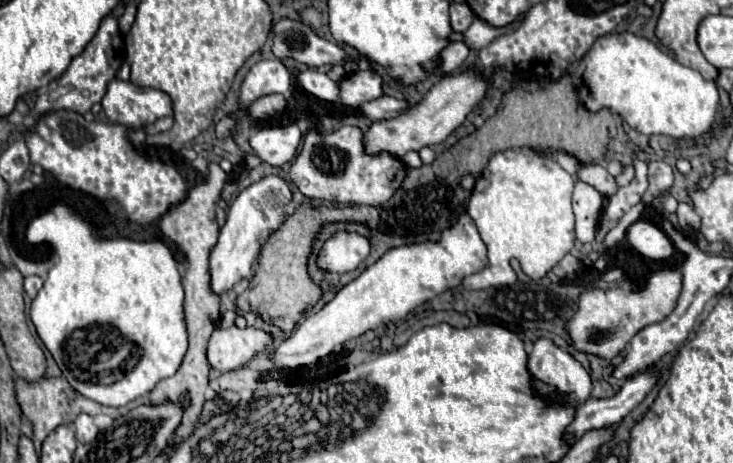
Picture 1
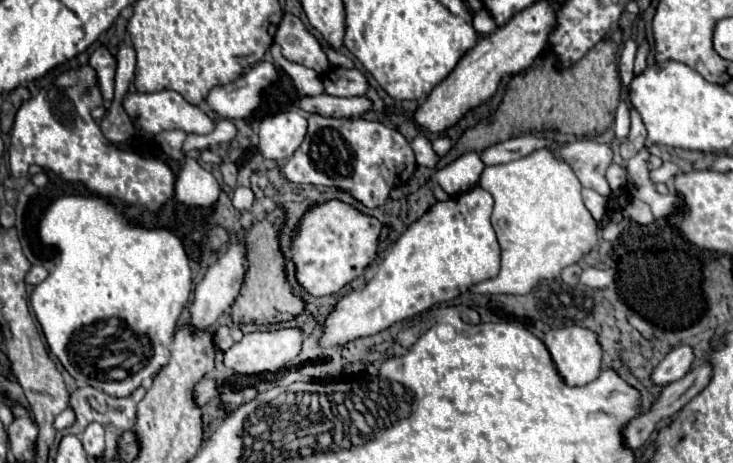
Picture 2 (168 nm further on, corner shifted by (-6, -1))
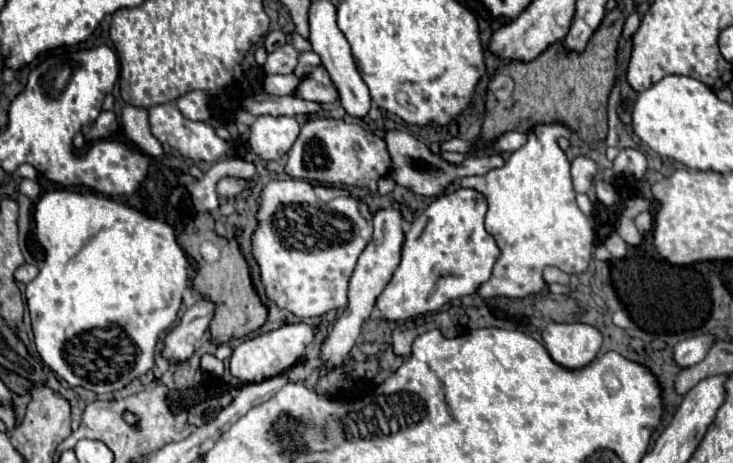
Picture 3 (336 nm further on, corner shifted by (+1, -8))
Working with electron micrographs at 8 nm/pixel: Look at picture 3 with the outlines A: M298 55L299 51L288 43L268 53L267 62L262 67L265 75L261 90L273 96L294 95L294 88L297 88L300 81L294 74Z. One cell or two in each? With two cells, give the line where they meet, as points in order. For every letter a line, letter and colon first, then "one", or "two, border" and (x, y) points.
A: two, border (293, 73), (279, 73), (265, 75)

